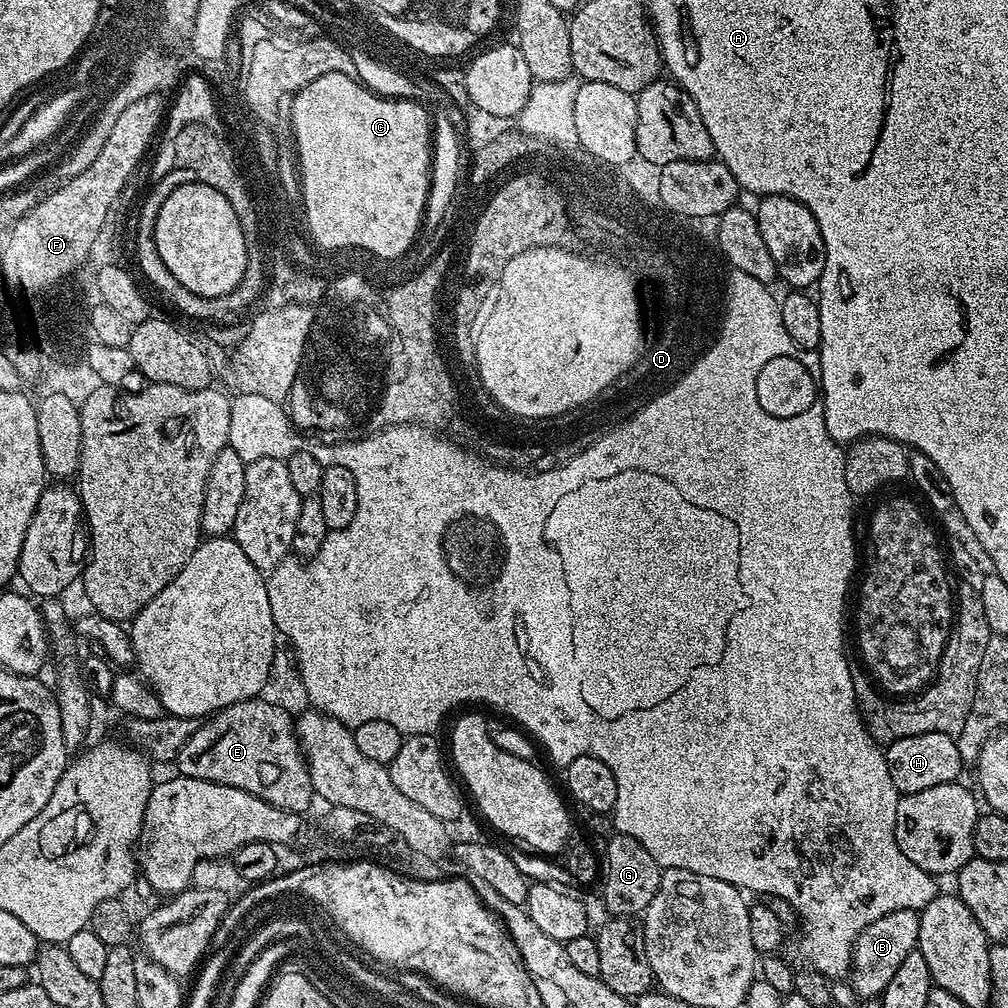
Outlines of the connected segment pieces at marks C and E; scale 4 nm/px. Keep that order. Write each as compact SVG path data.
M326 73L310 82L306 87L291 97L290 115L292 118L292 132L296 135L298 154L300 155L300 190L302 193L302 216L308 219L308 228L312 231L312 240L316 244L365 244L375 246L376 252L381 255L394 256L400 252L400 247L408 244L408 236L412 227L415 227L419 208L424 200L420 193L420 179L424 177L426 167L426 130L425 120L430 117L429 110L420 104L415 104L415 99L389 99L375 92L369 91L360 80L348 80L345 74Z
M263 698L234 702L234 706L226 706L221 712L207 717L197 726L194 734L186 738L186 746L178 750L174 767L179 775L246 790L287 812L307 813L308 803L314 800L311 774L308 772L308 763L301 748L300 737L296 734L293 717Z

